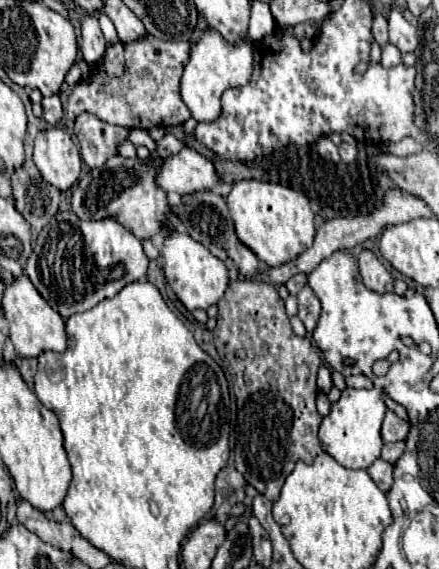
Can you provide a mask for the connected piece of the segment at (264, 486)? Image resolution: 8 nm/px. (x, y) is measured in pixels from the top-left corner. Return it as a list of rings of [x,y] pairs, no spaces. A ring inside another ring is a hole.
[[[237,280],[231,282],[225,296],[217,304],[217,328],[213,330],[213,340],[217,352],[227,358],[233,370],[233,388],[237,398],[237,426],[235,426],[235,468],[245,476],[245,480],[257,488],[259,494],[269,500],[277,500],[285,478],[291,474],[297,460],[311,464],[311,460],[323,454],[317,438],[321,416],[315,408],[317,396],[317,368],[321,366],[319,352],[311,346],[307,338],[297,336],[291,330],[289,318],[285,314],[285,302],[281,300],[277,286],[257,280]],[[243,350],[245,358],[237,358],[235,352]]]

